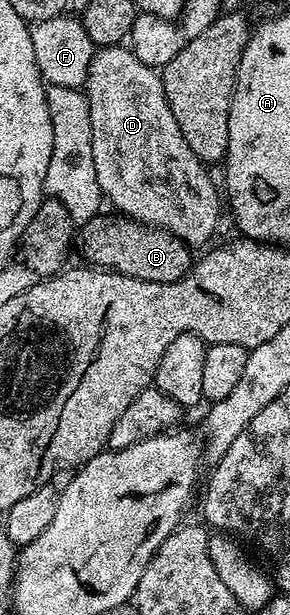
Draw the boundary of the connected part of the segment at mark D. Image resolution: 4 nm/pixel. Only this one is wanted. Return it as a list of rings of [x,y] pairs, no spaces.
[[[124,45],[102,46],[96,51],[90,62],[90,70],[87,72],[83,90],[88,95],[90,102],[92,159],[95,164],[95,172],[98,174],[99,188],[107,199],[108,205],[110,202],[114,206],[110,206],[114,211],[120,212],[126,218],[132,218],[134,222],[139,222],[143,226],[171,232],[180,242],[184,242],[190,248],[198,248],[197,246],[201,245],[204,247],[206,245],[204,242],[216,232],[217,225],[221,222],[223,194],[218,183],[216,186],[212,176],[205,171],[208,170],[206,163],[197,158],[195,152],[191,152],[187,140],[183,140],[183,132],[179,132],[179,124],[175,124],[175,116],[167,104],[167,96],[163,92],[160,73],[154,67],[143,64],[133,55],[132,49],[126,48]]]

